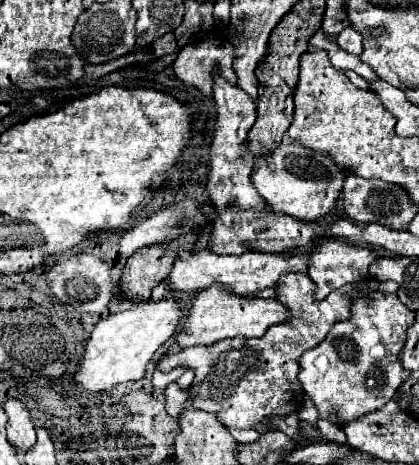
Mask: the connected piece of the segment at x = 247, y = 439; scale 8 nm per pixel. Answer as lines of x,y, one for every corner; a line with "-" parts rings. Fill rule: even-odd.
228,429
228,431
238,443
252,443
260,439
260,433
256,429

